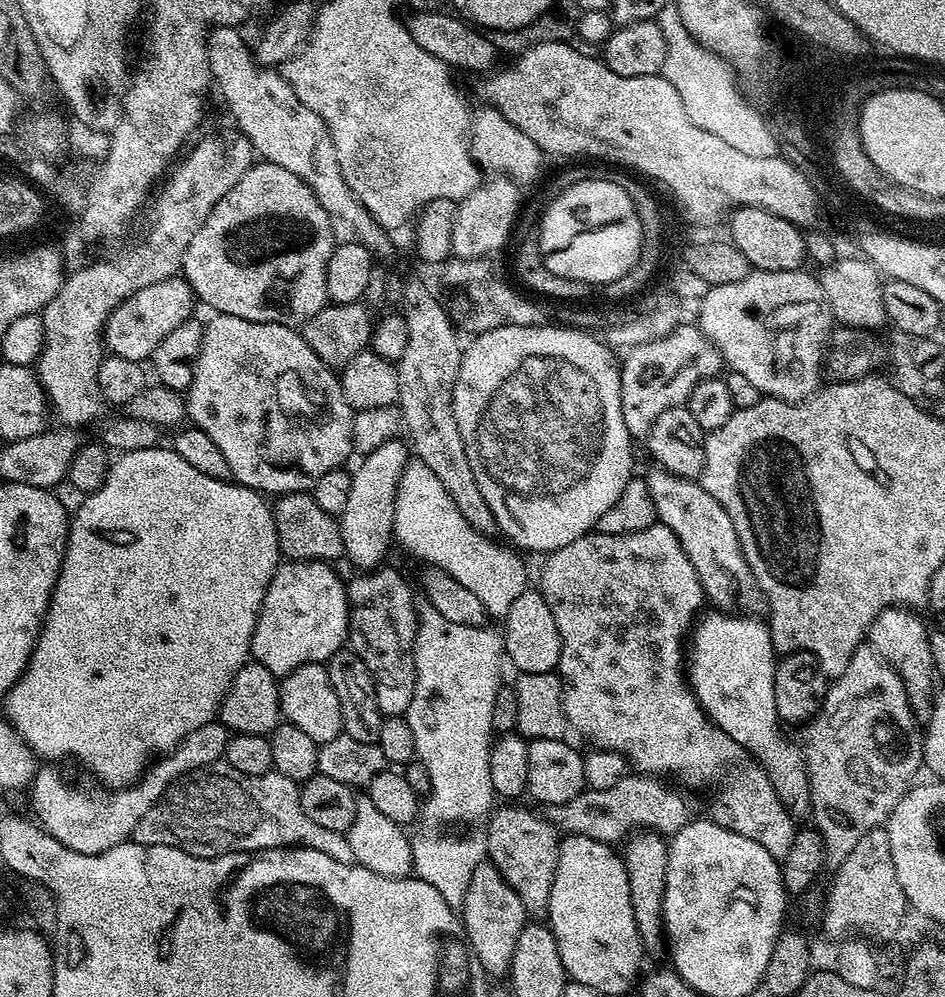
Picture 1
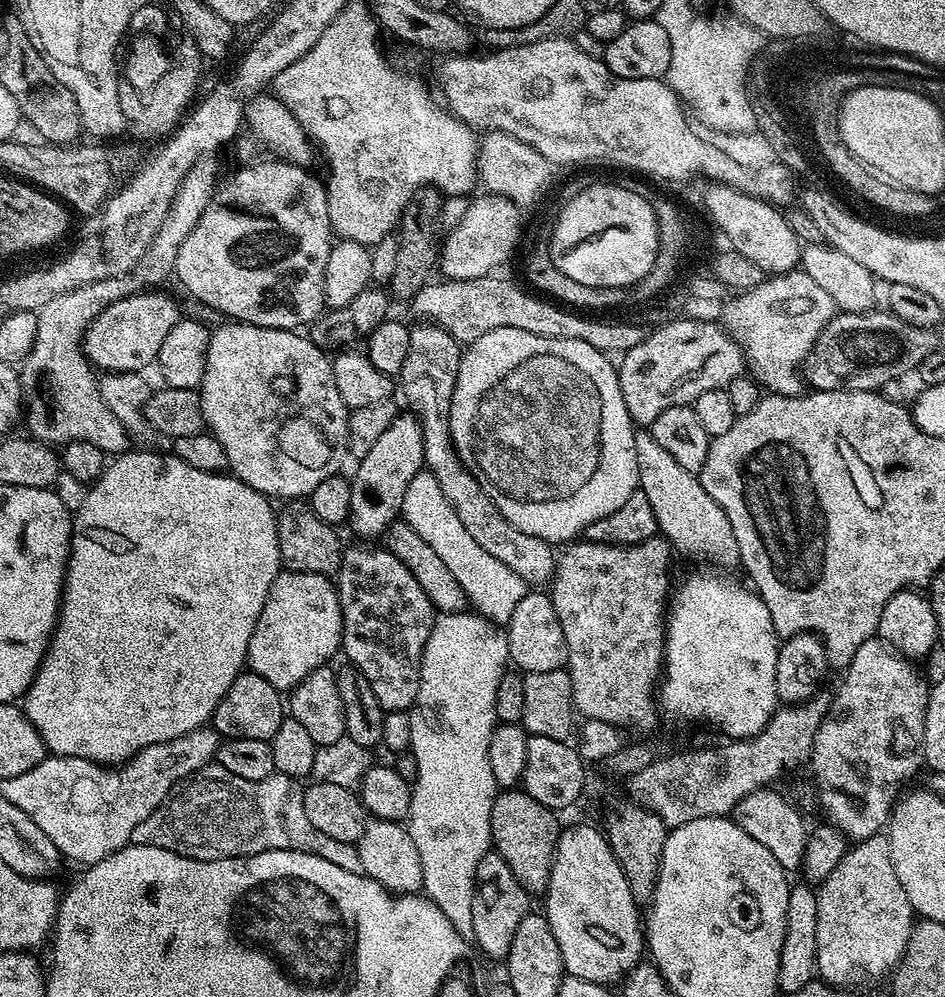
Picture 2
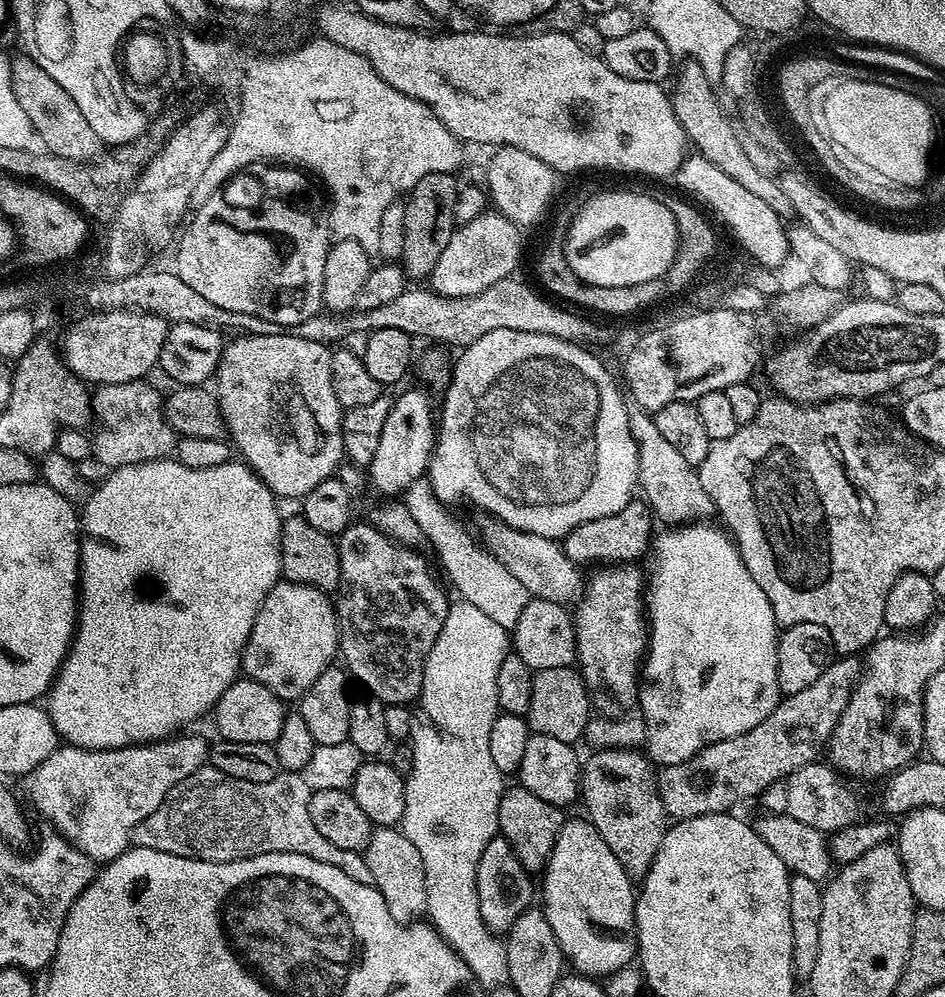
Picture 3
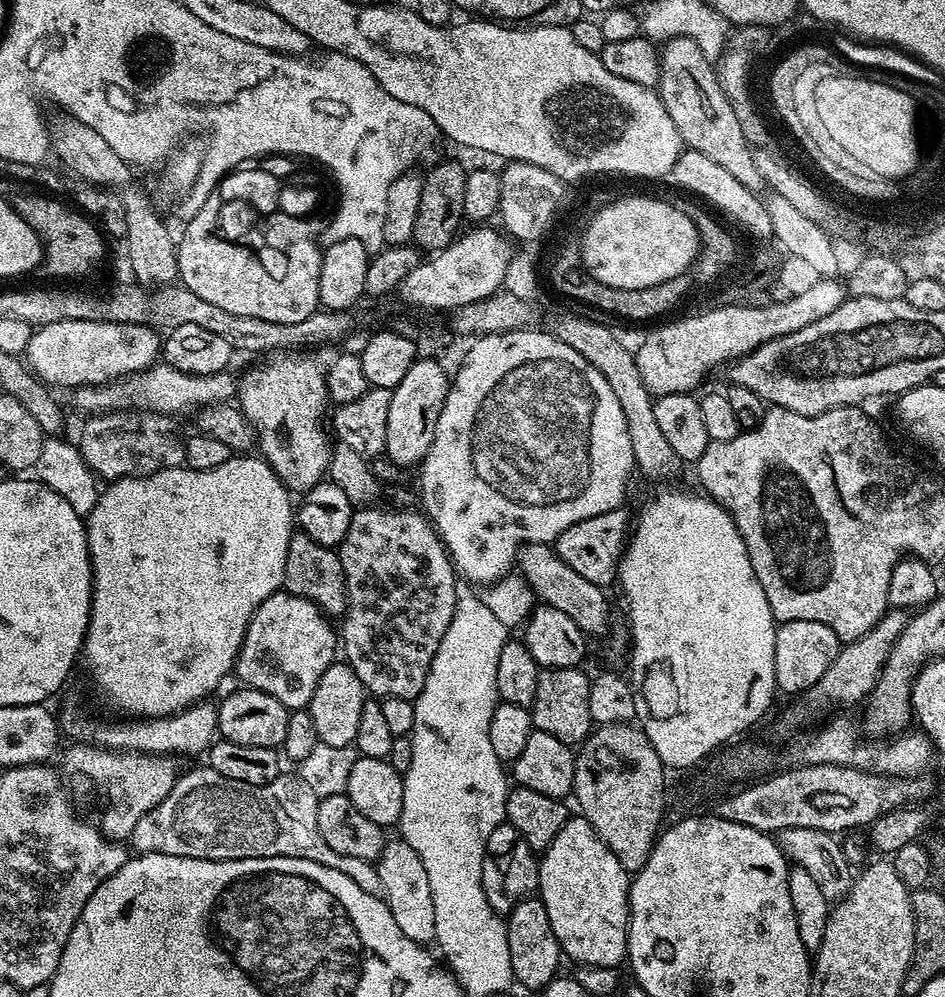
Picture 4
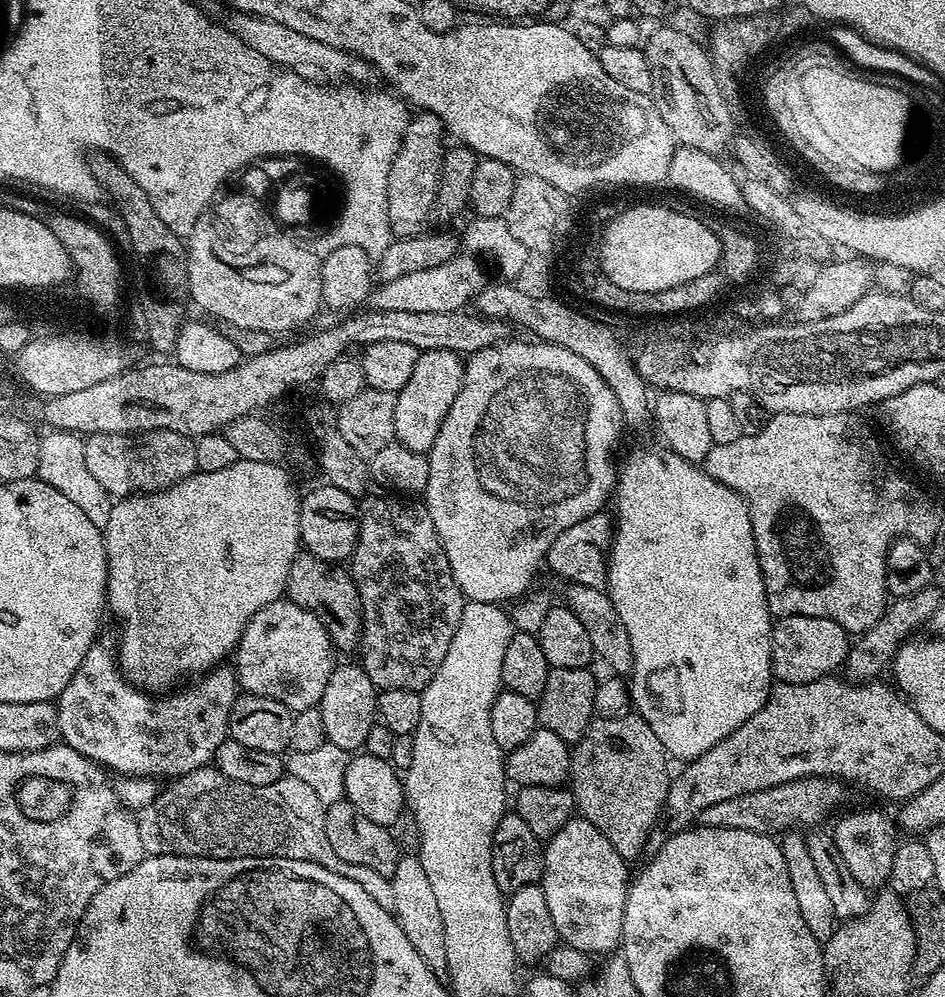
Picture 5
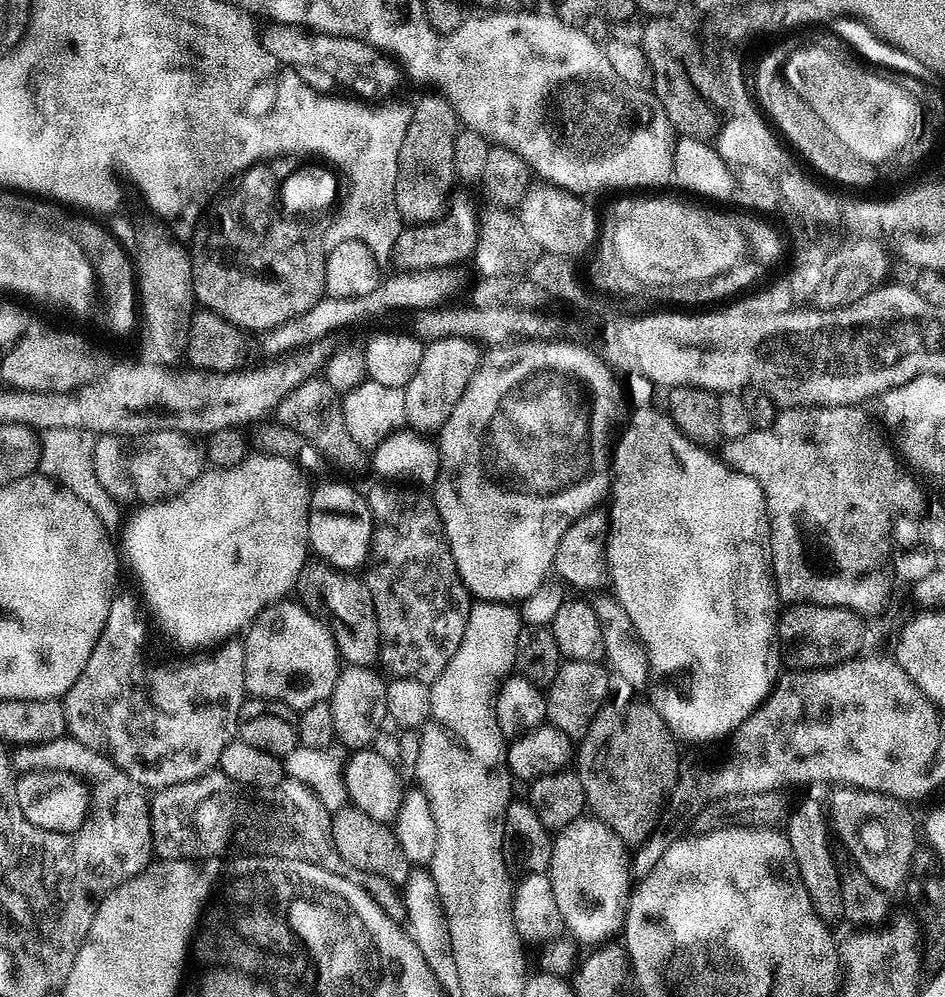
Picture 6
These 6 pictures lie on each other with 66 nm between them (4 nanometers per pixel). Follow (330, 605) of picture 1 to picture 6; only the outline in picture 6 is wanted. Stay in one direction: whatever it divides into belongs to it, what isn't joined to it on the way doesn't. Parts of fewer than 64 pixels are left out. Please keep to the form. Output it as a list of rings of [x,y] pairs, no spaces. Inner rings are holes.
[[[277,602],[265,608],[247,629],[248,637],[242,640],[242,688],[248,691],[249,697],[257,700],[272,700],[288,710],[303,710],[314,703],[327,701],[336,681],[338,653],[328,627],[298,602],[288,603]]]

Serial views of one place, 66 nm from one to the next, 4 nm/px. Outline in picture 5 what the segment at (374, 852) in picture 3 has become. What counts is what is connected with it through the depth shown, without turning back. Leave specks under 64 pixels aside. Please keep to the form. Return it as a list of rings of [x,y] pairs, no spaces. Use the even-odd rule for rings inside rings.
[[[417,855],[401,857],[396,864],[395,872],[390,877],[394,886],[393,915],[396,921],[402,926],[403,933],[414,946],[418,954],[427,965],[431,972],[440,981],[445,981],[448,975],[448,963],[446,962],[445,946],[445,926],[442,923],[442,914],[439,913],[438,901],[434,899],[434,890],[431,889],[430,878],[422,868],[422,864]]]

